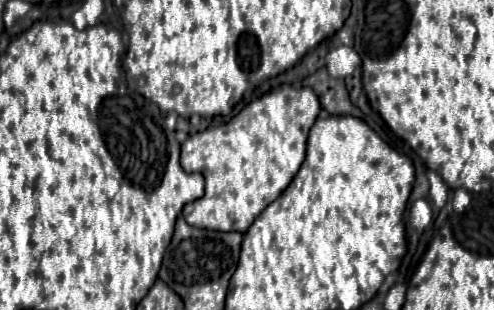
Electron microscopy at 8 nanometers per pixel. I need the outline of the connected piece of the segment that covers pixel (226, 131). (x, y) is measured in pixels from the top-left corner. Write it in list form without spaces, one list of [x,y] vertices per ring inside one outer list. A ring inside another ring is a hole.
[[[281,86],[249,102],[229,122],[189,136],[181,146],[181,166],[185,172],[207,172],[207,192],[183,208],[183,218],[197,228],[245,234],[257,214],[295,178],[305,160],[307,132],[319,112],[321,104],[311,88]]]

